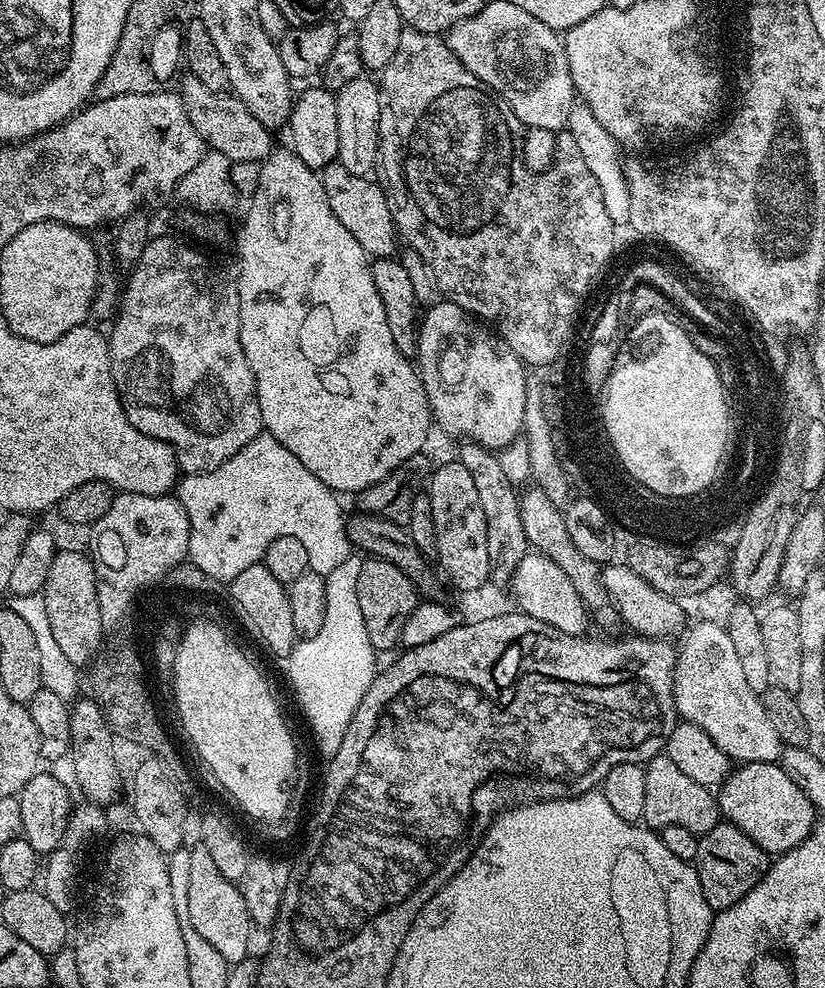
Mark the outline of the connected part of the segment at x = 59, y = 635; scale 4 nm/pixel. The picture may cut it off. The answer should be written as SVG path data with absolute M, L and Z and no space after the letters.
M57 551L44 583L42 595L46 602L47 617L52 633L61 651L77 670L82 670L97 657L104 640L104 623L98 606L96 571L91 555L80 552Z

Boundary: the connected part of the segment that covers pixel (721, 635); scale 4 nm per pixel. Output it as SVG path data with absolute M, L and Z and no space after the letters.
M700 620L697 623L687 629L684 645L679 645L676 670L672 674L672 693L679 719L706 730L714 746L727 754L729 761L740 764L779 761L780 739L774 726L770 726L770 718L766 718L763 699L750 690L742 674L727 627L717 621Z

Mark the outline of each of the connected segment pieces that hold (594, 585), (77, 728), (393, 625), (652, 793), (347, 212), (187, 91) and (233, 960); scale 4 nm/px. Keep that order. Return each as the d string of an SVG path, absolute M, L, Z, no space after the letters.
M537 486L529 487L525 492L523 489L518 496L522 530L526 530L529 545L539 555L550 558L550 562L554 562L554 566L558 566L558 570L562 570L562 574L566 574L566 578L570 578L570 582L574 582L574 590L578 590L585 608L592 604L592 600L612 600L604 585L604 573L601 565L584 557L574 546L564 521L564 512L561 505L551 501L546 496L546 492Z
M77 699L70 708L70 734L72 735L72 750L70 761L72 760L72 772L76 775L76 784L80 787L80 792L85 801L101 806L109 806L120 796L120 768L116 765L116 752L112 749L114 733L108 720L104 716L104 711L95 699Z
M368 558L358 570L358 606L362 610L362 622L366 622L366 634L377 653L388 652L398 644L400 631L406 618L418 603L418 591L406 576L392 562Z
M661 754L644 764L646 774L646 806L643 823L649 829L659 830L666 826L682 826L695 836L705 836L714 826L721 823L720 806L715 795L710 793L709 785L694 782L670 762L667 754Z
M334 163L319 169L320 185L326 194L326 202L330 202L330 210L338 222L342 222L345 230L352 235L354 242L362 246L372 258L388 258L393 255L398 241L398 229L394 219L394 208L386 195L368 176L350 174L346 166Z
M191 74L185 75L185 80L178 87L178 95L182 106L186 110L186 118L190 118L190 126L198 130L198 134L203 138L205 145L212 148L220 156L225 156L228 162L233 160L258 160L265 161L273 150L273 133L250 110L245 104L233 103L231 99L225 98L219 92L206 90L198 78Z
M199 846L190 851L190 898L188 899L190 922L230 966L240 964L248 956L248 943L252 940L254 925L247 913L246 903L239 887L233 881L222 878L218 866L210 859L210 854Z

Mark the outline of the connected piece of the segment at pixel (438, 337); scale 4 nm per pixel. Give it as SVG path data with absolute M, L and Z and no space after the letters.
M447 303L434 305L425 316L423 313L418 324L418 371L428 395L428 405L432 407L432 419L438 428L440 424L441 430L452 436L464 436L460 438L473 444L481 444L483 448L501 450L511 445L516 440L516 435L521 435L524 426L526 398L530 391L530 385L524 378L526 365L495 331L489 330L459 304Z

